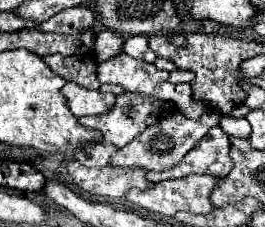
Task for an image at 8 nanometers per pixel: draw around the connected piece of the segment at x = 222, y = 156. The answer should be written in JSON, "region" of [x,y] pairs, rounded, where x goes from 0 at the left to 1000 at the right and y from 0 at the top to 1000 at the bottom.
{"region":[[[830,555],[792,564],[785,599],[747,626],[740,652],[725,652],[679,722],[664,722],[642,749],[619,758],[558,758],[551,793],[566,811],[634,793],[634,784],[687,784],[709,767],[792,767],[792,775],[845,775],[875,740],[875,705],[860,687],[868,626],[853,581]]]}

